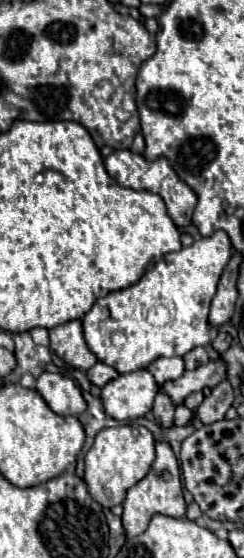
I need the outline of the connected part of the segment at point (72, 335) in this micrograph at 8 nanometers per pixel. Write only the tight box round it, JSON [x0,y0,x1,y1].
[49,320,97,372]

